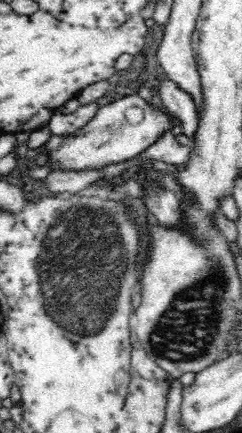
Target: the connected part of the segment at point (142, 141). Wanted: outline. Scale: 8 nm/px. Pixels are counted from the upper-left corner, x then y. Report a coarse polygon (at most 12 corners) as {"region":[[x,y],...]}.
{"region":[[136,95],[100,106],[42,146],[52,171],[91,171],[144,152],[175,126]]}

